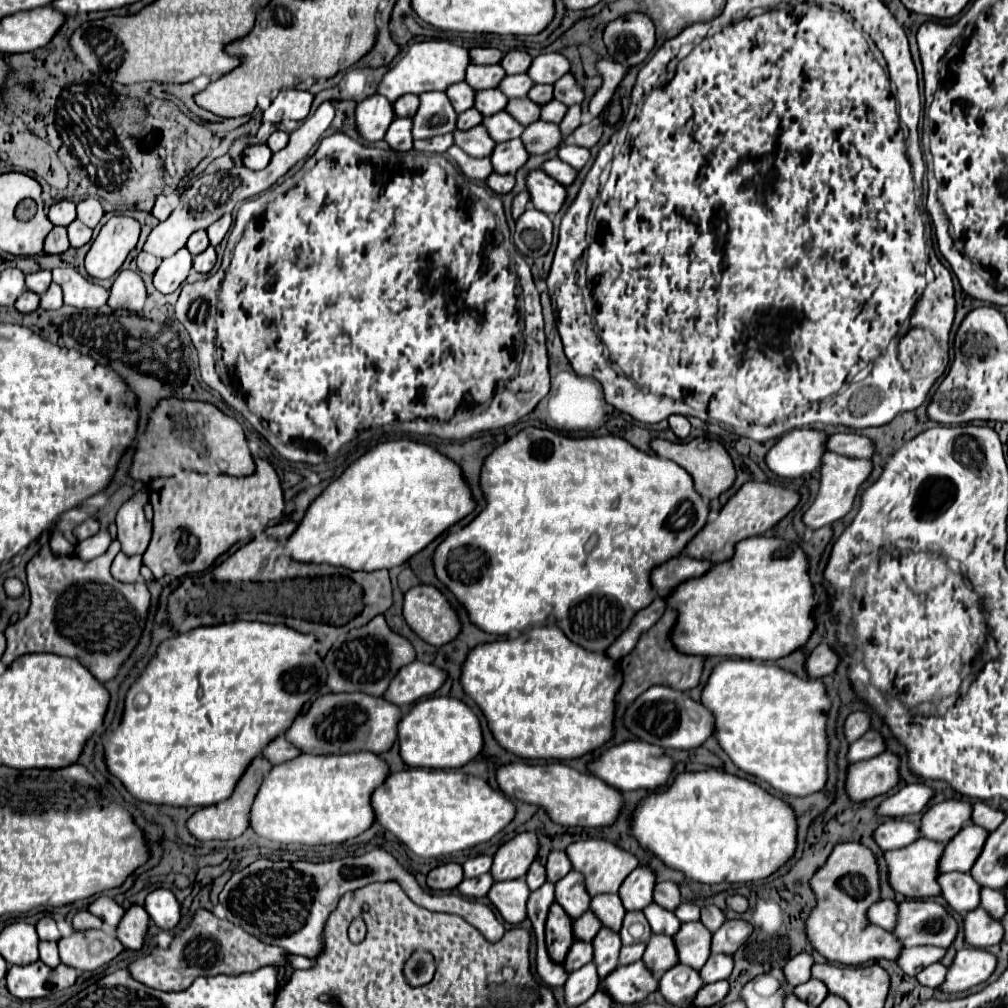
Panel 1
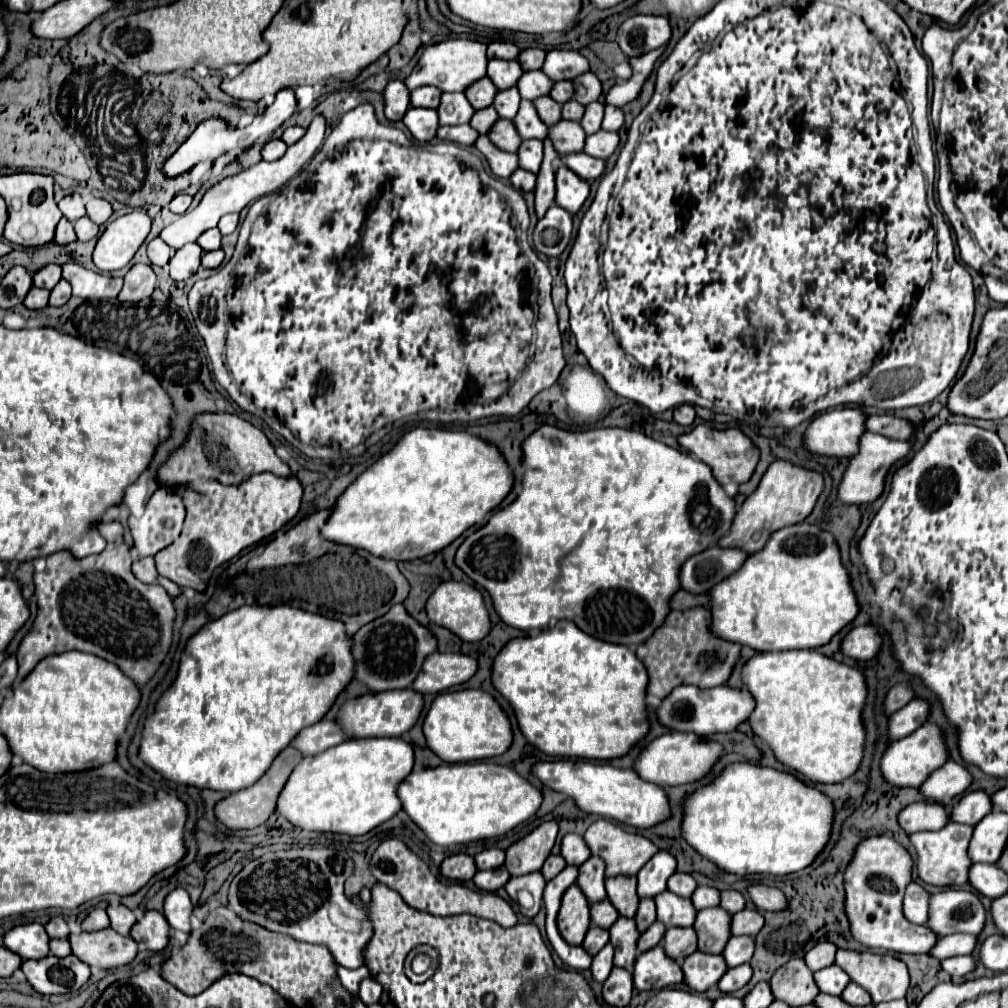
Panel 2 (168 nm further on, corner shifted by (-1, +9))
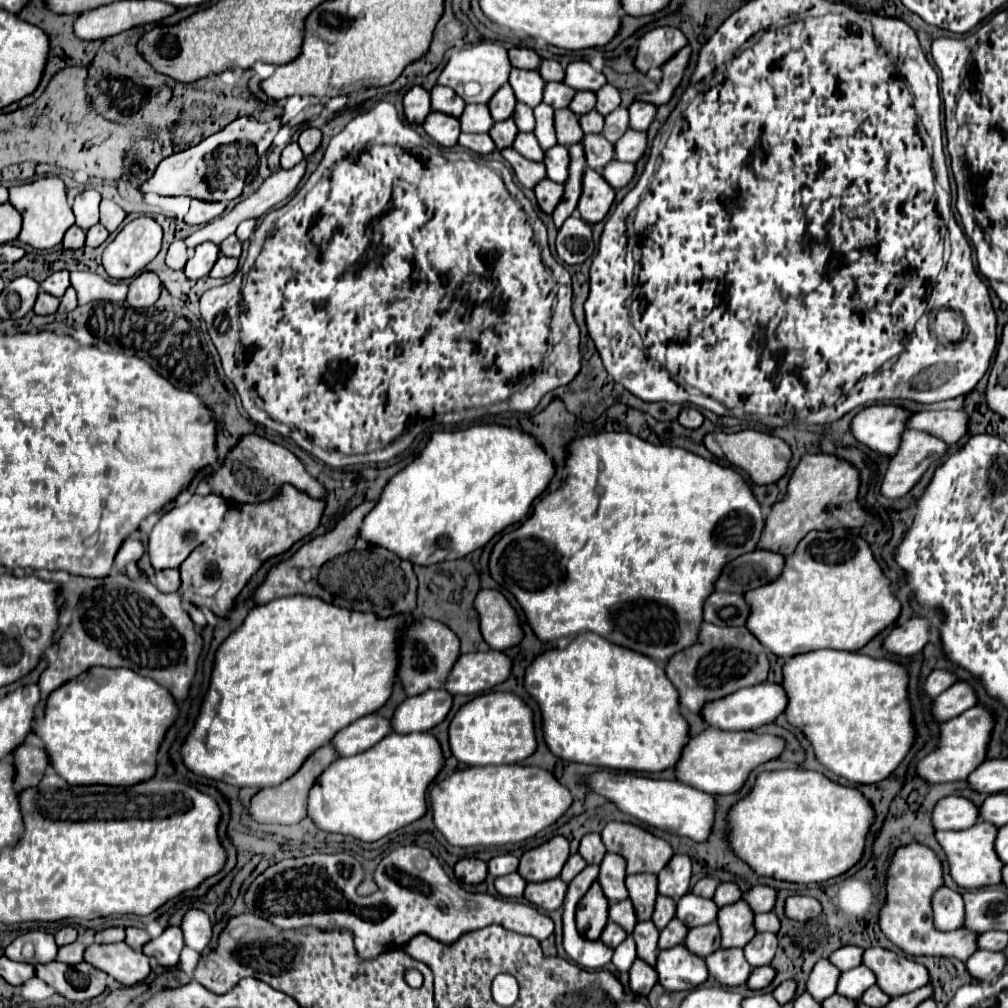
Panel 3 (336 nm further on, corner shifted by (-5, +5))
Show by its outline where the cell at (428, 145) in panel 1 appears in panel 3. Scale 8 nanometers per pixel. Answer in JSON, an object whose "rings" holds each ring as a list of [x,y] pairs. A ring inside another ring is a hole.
{"rings":[[[462,133],[460,135],[460,145],[466,147],[466,149],[470,149],[470,151],[474,151],[474,153],[478,153],[478,155],[488,155],[488,153],[492,153],[496,149],[492,137],[486,135],[486,133],[484,135]]]}

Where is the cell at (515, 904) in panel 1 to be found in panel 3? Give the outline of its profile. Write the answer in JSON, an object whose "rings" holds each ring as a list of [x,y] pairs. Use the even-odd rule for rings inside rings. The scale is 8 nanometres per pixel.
{"rings":[[[552,879],[544,883],[528,883],[524,899],[542,911],[554,911],[564,903],[568,885],[562,879]]]}

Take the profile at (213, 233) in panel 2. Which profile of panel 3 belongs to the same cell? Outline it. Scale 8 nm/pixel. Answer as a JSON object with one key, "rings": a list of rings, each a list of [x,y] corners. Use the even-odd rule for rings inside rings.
{"rings":[[[236,235],[224,239],[224,241],[220,243],[220,247],[222,247],[222,253],[224,253],[226,257],[236,257],[236,259],[238,259],[240,253],[242,253],[242,243],[238,241]]]}

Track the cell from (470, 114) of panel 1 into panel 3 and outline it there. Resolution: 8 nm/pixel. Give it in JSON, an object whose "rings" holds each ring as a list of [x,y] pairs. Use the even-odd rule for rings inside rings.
{"rings":[[[502,121],[502,123],[496,123],[496,125],[492,127],[492,133],[490,133],[490,137],[494,139],[494,143],[496,143],[498,149],[512,147],[516,135],[518,135],[518,127],[516,127],[514,121]]]}

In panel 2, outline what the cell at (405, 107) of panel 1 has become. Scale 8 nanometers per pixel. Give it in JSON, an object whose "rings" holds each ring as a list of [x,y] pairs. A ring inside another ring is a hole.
{"rings":[[[420,87],[410,93],[410,103],[412,107],[432,107],[434,109],[434,105],[440,99],[440,93],[442,91],[436,87]]]}

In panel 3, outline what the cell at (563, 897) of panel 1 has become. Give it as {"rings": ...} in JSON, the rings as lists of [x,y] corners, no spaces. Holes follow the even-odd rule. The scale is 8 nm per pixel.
{"rings":[[[606,853],[602,865],[600,865],[600,877],[598,883],[604,889],[604,895],[610,903],[618,903],[628,899],[628,889],[624,885],[626,879],[626,861],[620,855]]]}

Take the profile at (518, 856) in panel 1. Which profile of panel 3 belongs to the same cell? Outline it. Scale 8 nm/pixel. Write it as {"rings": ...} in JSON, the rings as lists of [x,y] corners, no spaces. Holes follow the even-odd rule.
{"rings":[[[554,837],[548,843],[542,843],[540,847],[534,847],[526,851],[520,859],[518,873],[526,881],[548,881],[556,879],[564,867],[564,863],[570,857],[570,847],[564,837]]]}

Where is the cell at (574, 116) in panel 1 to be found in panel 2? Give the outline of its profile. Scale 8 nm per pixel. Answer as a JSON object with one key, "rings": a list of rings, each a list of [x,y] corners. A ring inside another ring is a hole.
{"rings":[[[594,101],[594,103],[588,103],[586,109],[584,109],[584,115],[580,119],[580,125],[582,129],[586,131],[586,135],[592,135],[600,129],[600,121],[602,121],[602,115],[604,115],[604,109],[602,109],[602,103]]]}

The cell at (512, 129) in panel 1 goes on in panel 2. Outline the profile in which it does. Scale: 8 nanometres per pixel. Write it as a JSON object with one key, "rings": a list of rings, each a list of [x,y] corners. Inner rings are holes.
{"rings":[[[520,101],[520,109],[516,113],[516,117],[512,119],[518,135],[522,139],[544,139],[546,133],[546,125],[540,121],[540,117],[536,117],[536,109],[532,105],[532,101]]]}

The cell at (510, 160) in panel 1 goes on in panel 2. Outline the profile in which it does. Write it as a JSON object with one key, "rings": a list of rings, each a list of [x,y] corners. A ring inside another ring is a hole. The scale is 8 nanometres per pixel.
{"rings":[[[526,139],[520,143],[518,151],[518,165],[530,173],[538,173],[542,163],[542,141],[540,139]]]}

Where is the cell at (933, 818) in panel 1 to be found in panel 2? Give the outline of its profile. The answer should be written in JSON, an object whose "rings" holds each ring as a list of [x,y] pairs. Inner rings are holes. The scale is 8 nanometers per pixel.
{"rings":[[[970,791],[964,793],[956,807],[950,811],[950,821],[962,825],[976,825],[990,811],[992,811],[990,797],[984,791]]]}

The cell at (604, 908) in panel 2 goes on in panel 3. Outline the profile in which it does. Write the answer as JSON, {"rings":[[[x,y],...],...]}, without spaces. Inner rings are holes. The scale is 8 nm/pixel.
{"rings":[[[626,899],[626,901],[620,901],[620,903],[610,905],[610,921],[618,923],[626,933],[632,933],[634,931],[634,925],[638,923],[632,901]]]}

